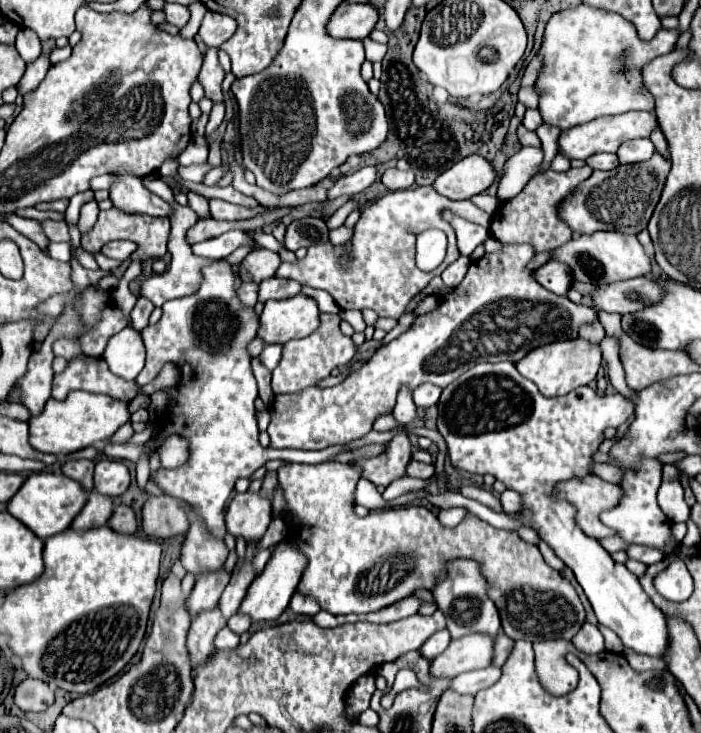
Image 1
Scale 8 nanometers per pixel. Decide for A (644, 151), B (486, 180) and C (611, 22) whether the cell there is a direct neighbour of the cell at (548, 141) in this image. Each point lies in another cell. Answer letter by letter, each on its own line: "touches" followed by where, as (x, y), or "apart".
A: apart
B: apart
C: touches (553, 125)

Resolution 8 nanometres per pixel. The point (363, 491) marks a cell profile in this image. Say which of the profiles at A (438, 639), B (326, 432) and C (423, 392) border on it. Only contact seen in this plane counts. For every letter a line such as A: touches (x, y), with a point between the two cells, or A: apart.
A: apart
B: apart
C: apart

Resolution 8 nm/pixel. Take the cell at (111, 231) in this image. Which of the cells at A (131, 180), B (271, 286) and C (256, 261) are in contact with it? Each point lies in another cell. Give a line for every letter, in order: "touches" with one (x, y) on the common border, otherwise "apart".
A: touches (140, 212)
B: apart
C: apart

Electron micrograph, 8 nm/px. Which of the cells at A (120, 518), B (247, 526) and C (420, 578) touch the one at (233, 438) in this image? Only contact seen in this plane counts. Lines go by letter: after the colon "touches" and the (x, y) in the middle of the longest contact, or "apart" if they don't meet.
A: apart
B: touches (224, 512)
C: touches (311, 463)

